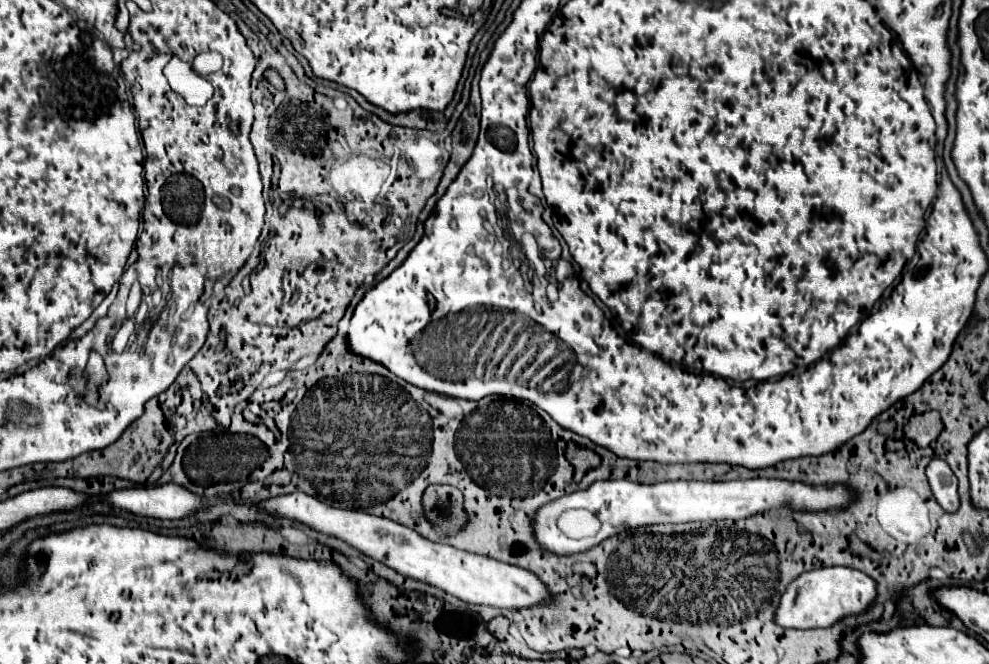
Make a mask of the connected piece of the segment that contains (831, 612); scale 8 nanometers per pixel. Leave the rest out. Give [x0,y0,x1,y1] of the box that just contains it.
[775,567,877,629]

